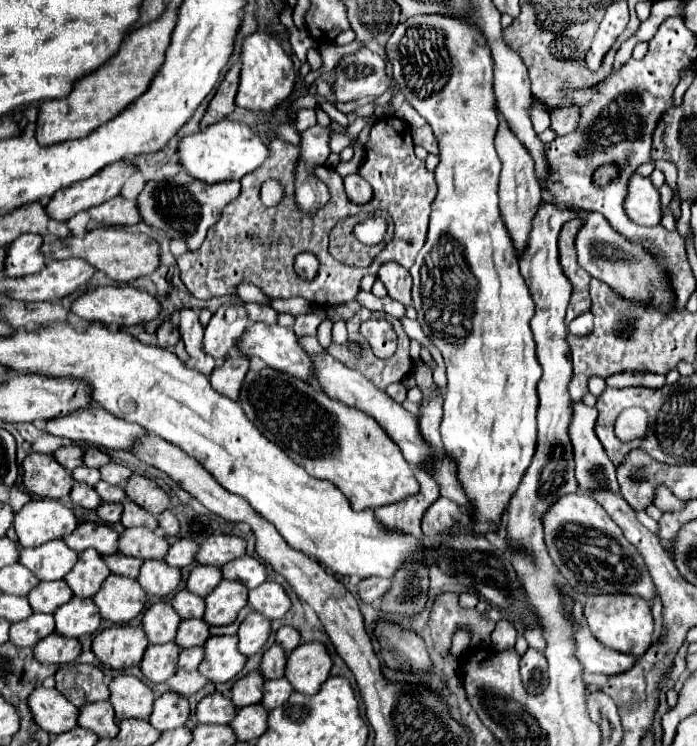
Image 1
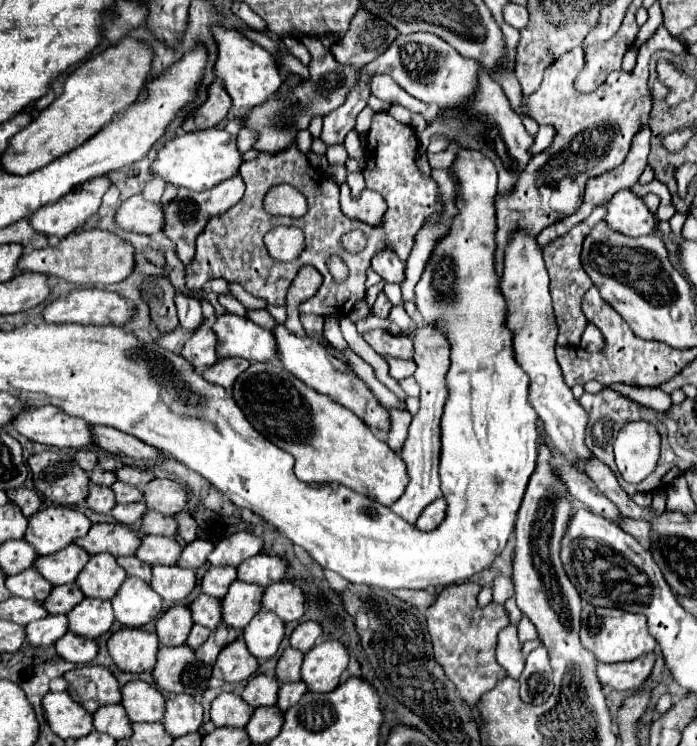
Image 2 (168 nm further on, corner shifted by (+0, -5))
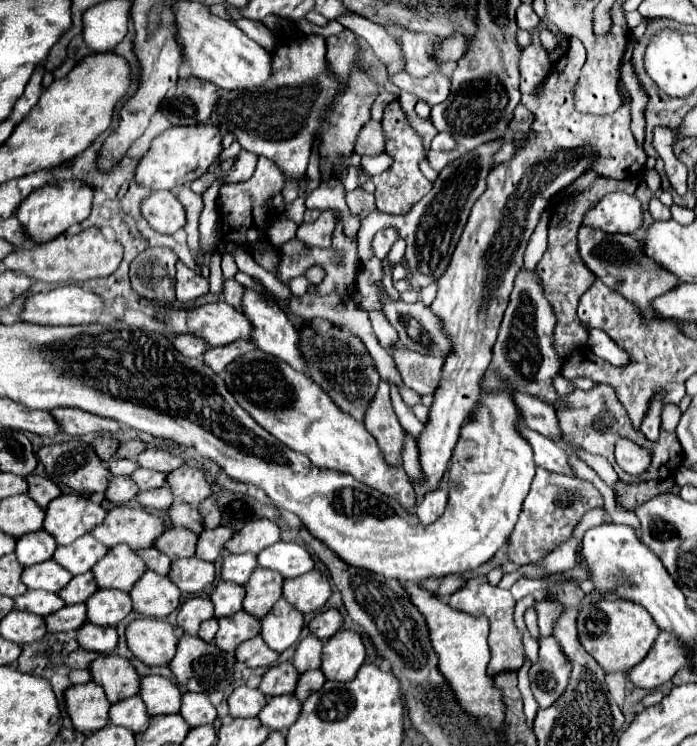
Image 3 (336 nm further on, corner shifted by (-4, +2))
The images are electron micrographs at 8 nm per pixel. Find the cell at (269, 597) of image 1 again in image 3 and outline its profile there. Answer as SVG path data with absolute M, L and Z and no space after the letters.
M316 569L312 573L306 573L304 577L284 581L284 599L296 605L296 609L300 609L302 613L312 613L324 607L330 593L332 589L326 575Z

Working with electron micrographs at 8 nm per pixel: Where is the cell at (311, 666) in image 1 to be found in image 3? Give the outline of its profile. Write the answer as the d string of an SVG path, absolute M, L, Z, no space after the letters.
M340 629L324 643L322 671L332 681L352 681L366 659L366 647L356 631Z

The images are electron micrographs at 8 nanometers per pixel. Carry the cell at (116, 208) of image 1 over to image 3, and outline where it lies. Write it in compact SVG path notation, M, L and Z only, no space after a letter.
M152 191L142 201L144 219L158 233L176 233L186 225L186 211L172 191Z

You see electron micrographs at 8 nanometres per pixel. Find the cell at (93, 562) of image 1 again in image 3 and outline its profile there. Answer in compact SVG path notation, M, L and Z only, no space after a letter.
M118 545L112 547L108 555L94 565L92 571L100 589L130 591L132 585L144 575L146 563L128 545Z

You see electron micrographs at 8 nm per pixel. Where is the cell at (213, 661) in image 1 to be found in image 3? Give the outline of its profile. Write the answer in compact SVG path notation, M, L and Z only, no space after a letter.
M256 635L252 641L244 641L244 645L236 649L236 659L248 667L270 667L278 661L278 653L270 649L260 635Z

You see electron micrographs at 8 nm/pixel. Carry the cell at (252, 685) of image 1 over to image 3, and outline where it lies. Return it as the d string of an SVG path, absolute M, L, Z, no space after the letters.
M290 661L272 665L272 667L264 673L264 677L262 677L260 691L266 693L268 697L284 695L284 693L294 693L294 691L296 691L298 677L300 677L300 673L296 671L296 667L294 667Z

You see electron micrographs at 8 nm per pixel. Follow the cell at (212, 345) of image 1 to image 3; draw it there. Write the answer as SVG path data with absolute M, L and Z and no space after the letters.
M176 335L172 339L172 345L184 355L184 357L202 357L206 351L206 345L200 337L192 335Z

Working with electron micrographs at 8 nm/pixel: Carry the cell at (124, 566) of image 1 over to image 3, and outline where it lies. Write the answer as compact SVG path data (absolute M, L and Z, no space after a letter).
M154 547L140 549L138 553L140 553L140 557L144 557L148 569L152 569L152 571L156 571L156 573L160 573L160 575L168 575L168 571L170 571L170 563L172 563L170 557L166 557L164 553L160 553L160 551L154 549Z

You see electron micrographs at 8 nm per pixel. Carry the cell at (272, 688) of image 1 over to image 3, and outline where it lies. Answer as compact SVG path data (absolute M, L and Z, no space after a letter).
M320 669L302 673L300 675L300 685L296 687L296 697L300 697L300 701L308 699L308 695L318 691L324 685L324 681L326 681L326 677L324 677L324 673Z

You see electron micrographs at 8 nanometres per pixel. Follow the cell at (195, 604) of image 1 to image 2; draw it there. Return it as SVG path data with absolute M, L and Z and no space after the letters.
M200 594L190 604L190 612L192 612L192 620L196 624L202 624L202 626L214 630L222 620L222 616L220 616L220 598Z

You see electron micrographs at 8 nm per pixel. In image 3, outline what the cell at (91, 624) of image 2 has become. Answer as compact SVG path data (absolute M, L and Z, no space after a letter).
M98 589L88 601L88 621L96 625L118 625L130 611L132 599L118 589Z

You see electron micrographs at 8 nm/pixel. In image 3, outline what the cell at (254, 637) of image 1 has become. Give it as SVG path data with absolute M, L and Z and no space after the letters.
M280 599L272 611L262 617L262 637L268 647L276 649L278 653L286 651L294 645L302 633L304 615L290 605L286 599Z

